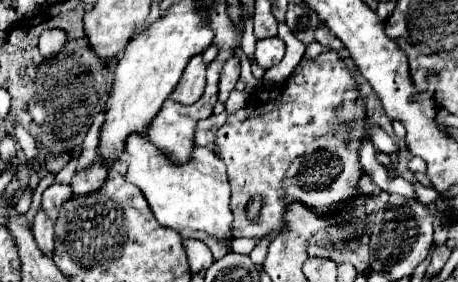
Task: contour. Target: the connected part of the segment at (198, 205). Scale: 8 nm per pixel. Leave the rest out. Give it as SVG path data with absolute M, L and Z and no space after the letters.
M133 134L125 140L127 180L135 184L147 198L155 218L161 226L173 230L201 230L213 238L229 244L233 240L229 228L233 214L229 210L229 180L225 164L211 148L195 146L185 164L175 164L165 152L161 152L145 134Z

